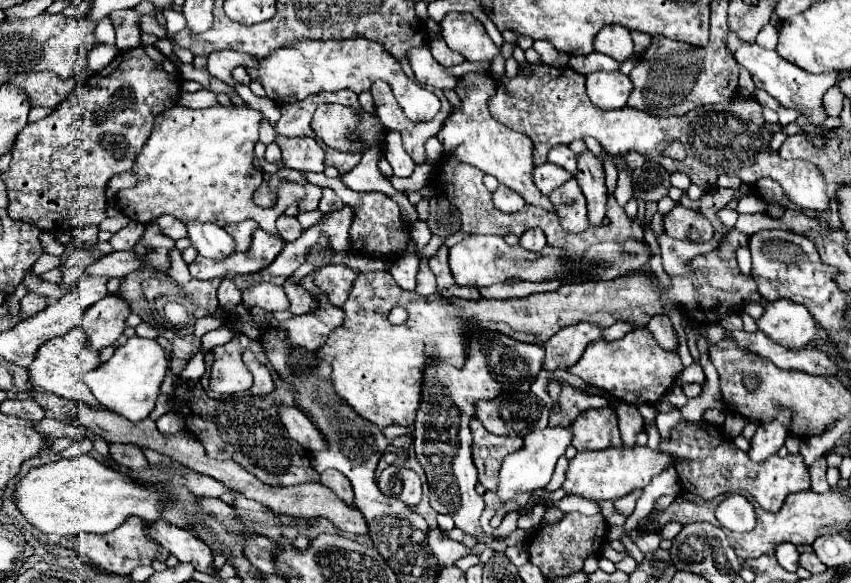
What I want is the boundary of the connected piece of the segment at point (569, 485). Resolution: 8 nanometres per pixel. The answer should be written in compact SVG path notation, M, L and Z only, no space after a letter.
M614 447L614 449L602 449L602 451L586 451L576 453L574 459L570 459L566 479L562 483L562 489L572 495L582 495L590 499L618 499L634 489L646 487L654 475L662 473L668 465L672 465L672 457L664 451L654 451L650 447Z

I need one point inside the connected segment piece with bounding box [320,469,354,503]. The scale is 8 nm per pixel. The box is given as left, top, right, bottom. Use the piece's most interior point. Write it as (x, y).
(332, 479)

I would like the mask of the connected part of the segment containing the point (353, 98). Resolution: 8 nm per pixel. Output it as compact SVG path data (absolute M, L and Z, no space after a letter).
M342 89L336 93L308 95L302 101L282 105L282 117L274 125L276 133L289 138L302 137L302 135L315 138L315 133L310 127L310 121L312 121L316 107L324 105L324 103L340 103L340 105L350 105L352 109L360 109L358 95L352 89Z

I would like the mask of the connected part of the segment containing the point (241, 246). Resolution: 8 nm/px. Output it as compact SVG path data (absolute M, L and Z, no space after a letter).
M242 221L242 223L230 223L224 227L236 241L238 251L246 251L250 247L250 237L258 229L256 221Z

